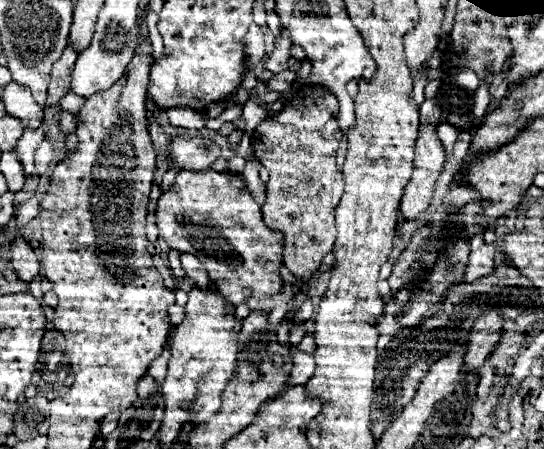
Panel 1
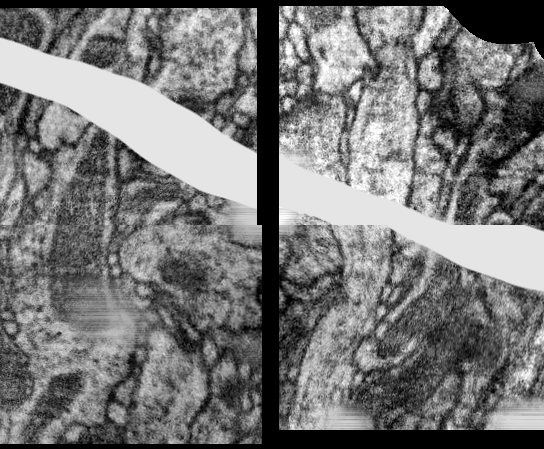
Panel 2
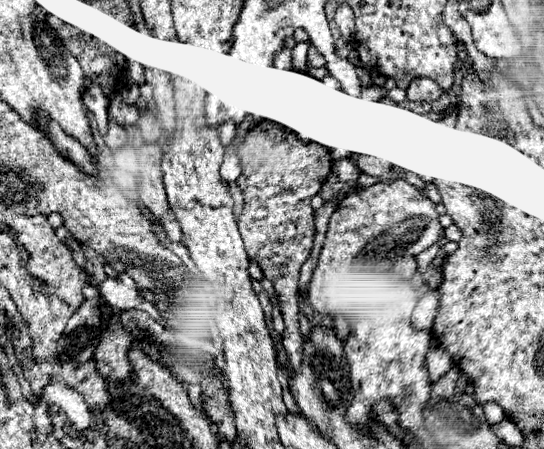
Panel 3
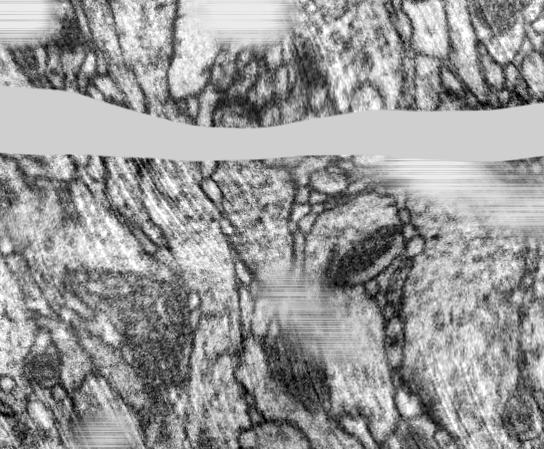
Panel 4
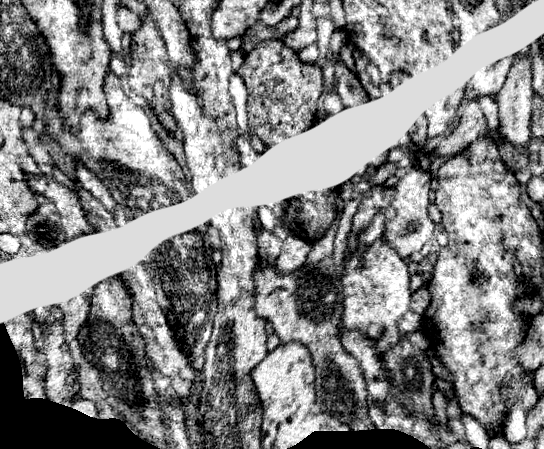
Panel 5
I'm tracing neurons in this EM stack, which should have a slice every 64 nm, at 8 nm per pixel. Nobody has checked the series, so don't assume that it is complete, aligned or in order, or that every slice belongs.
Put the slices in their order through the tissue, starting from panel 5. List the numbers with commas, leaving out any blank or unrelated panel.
5, 4, 3, 1, 2

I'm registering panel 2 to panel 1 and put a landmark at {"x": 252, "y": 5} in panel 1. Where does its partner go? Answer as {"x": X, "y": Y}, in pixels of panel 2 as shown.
{"x": 248, "y": 17}

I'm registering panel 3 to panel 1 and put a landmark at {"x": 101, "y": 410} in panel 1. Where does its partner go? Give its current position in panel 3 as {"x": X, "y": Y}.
{"x": 504, "y": 398}

